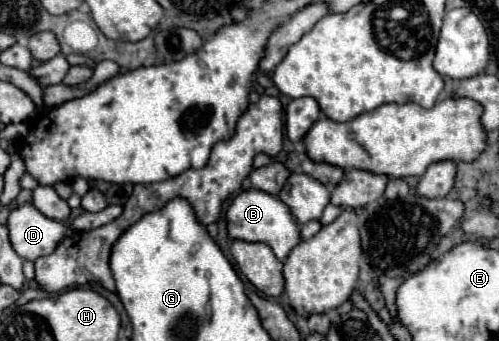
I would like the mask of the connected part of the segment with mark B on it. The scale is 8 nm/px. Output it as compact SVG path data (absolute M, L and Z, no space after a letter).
M262 190L240 192L230 204L230 208L226 212L226 220L228 220L230 238L246 240L246 242L264 242L274 250L278 260L284 260L288 256L288 252L302 240L300 226L298 226L296 218L292 218L292 212L288 210L288 206L284 206L284 202L280 202L280 198L276 198L272 194L264 194Z

